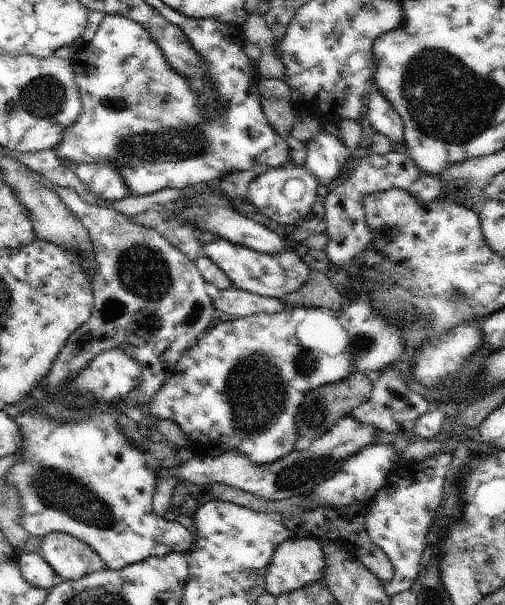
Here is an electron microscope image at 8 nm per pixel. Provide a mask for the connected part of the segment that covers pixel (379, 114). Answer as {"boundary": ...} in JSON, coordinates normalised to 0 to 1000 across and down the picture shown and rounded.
{"boundary":[[[737,145],[733,150],[725,193],[745,218],[776,230],[778,235],[800,238],[798,197],[752,149]]]}

